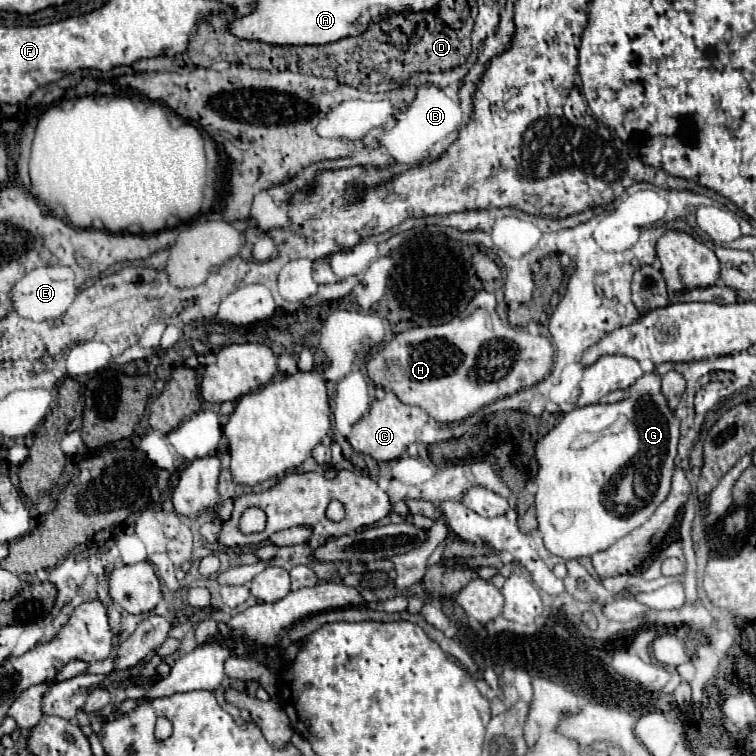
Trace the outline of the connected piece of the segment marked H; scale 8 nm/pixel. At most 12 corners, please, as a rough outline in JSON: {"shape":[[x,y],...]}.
{"shape":[[482,290],[396,334],[370,380],[440,424],[538,384],[544,336]]}

